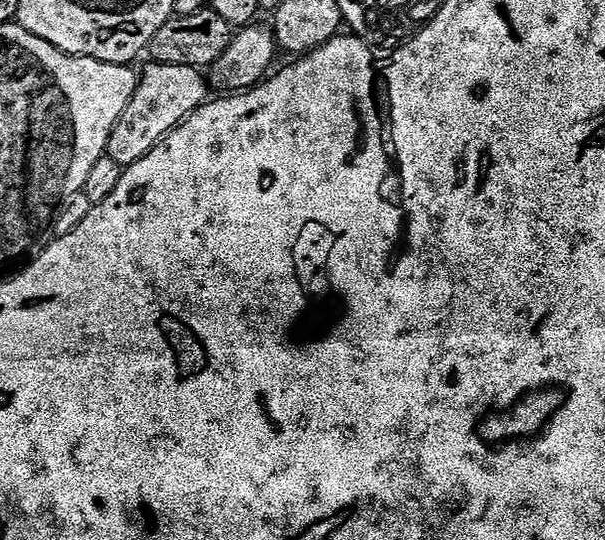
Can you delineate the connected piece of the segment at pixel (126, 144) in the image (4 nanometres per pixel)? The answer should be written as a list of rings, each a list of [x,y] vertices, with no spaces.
[[[158,63],[148,66],[144,73],[138,74],[133,95],[109,135],[105,155],[121,167],[145,159],[145,155],[153,151],[157,142],[164,141],[181,122],[200,109],[209,97],[209,81],[200,70]]]

